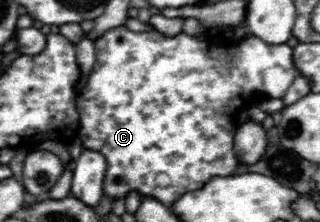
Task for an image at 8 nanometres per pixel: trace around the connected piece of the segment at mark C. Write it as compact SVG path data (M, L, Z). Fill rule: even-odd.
M116 26L108 32L104 32L100 38L94 40L96 46L96 62L92 66L92 72L88 76L86 88L78 98L78 110L80 110L80 142L82 148L86 150L96 150L100 154L104 154L106 158L106 180L104 180L104 192L110 200L120 200L126 198L130 192L138 192L140 196L148 196L148 198L156 198L158 202L164 202L164 206L170 206L174 200L178 200L182 194L196 190L200 186L204 186L210 178L214 176L230 176L234 174L236 166L238 166L238 158L234 154L234 114L238 110L238 106L244 104L246 96L272 96L272 98L282 98L288 90L288 86L292 84L292 80L298 76L298 70L292 62L292 48L288 44L266 44L256 36L246 36L240 42L232 42L232 44L218 44L214 38L204 38L198 40L194 36L188 34L178 34L178 36L162 36L160 32L152 30L152 32L130 32L126 26ZM160 176L168 176L168 184L158 184Z

